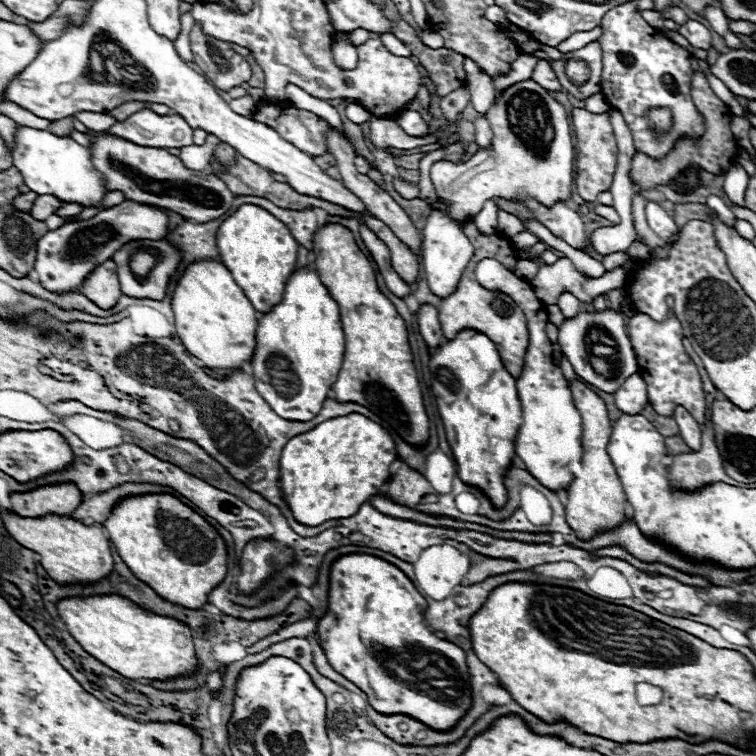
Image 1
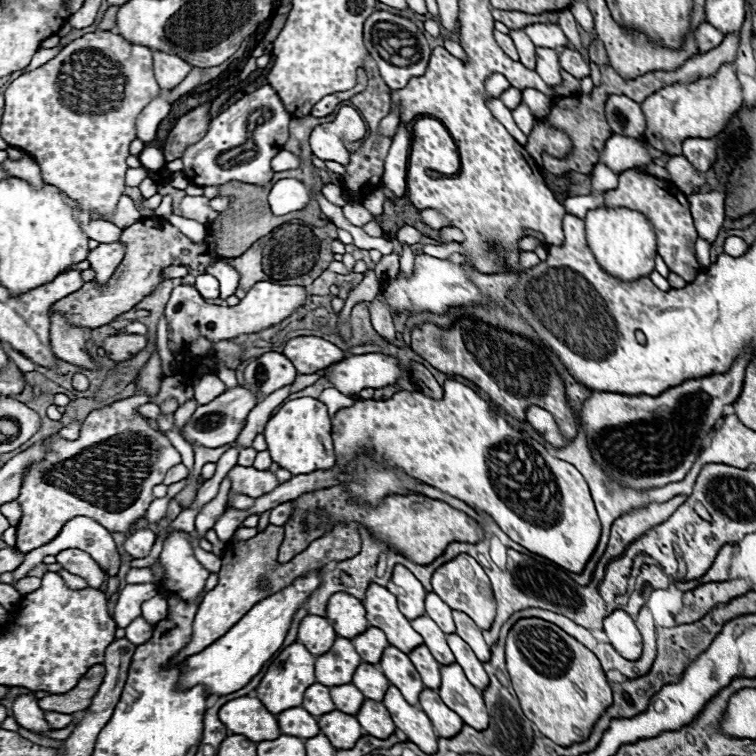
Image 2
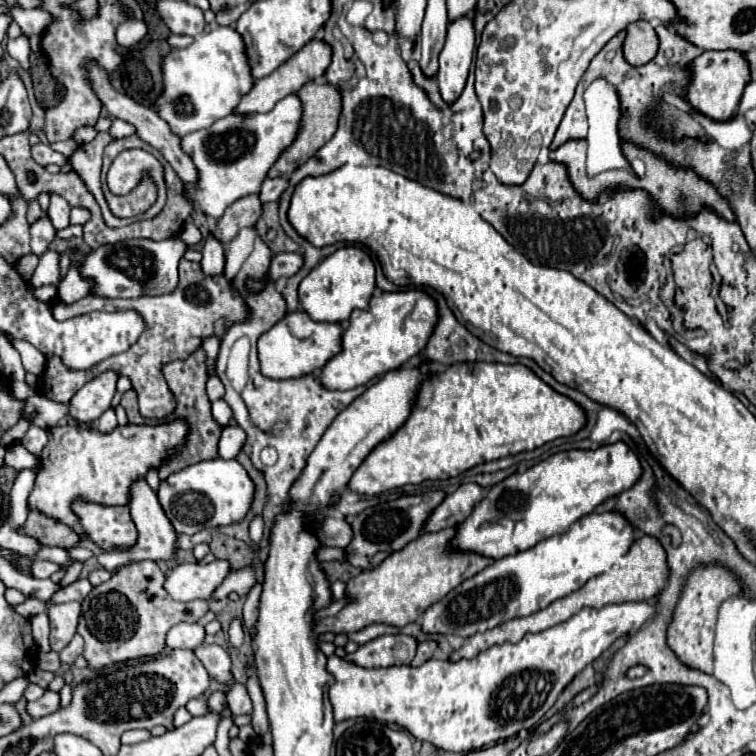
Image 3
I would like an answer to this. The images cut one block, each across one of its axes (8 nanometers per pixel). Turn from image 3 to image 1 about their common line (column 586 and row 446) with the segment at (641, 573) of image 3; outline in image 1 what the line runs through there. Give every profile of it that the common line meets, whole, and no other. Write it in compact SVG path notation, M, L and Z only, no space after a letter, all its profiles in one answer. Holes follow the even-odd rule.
M572 380L568 384L570 384L574 406L582 416L582 468L574 474L574 480L566 488L566 496L568 496L566 520L570 528L580 538L586 540L596 532L604 532L604 528L612 528L612 524L620 524L620 520L626 520L626 514L624 514L626 496L624 496L620 478L614 470L614 464L606 452L610 432L612 432L612 422L608 418L604 400L578 380Z

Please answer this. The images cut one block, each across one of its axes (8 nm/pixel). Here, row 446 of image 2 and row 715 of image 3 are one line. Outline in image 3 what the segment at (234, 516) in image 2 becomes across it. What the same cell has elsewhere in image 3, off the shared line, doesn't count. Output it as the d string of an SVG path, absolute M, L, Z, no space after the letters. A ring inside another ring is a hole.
M626 602L626 604L608 604L600 610L596 608L582 608L578 614L574 614L572 618L568 618L566 622L560 622L544 632L538 632L538 634L526 634L520 642L512 644L512 642L506 642L502 646L492 646L484 652L480 652L476 658L472 660L460 660L460 662L450 662L450 660L428 660L426 664L422 664L420 668L412 668L412 666L388 666L388 668L362 668L362 666L356 666L352 662L346 662L338 656L328 656L328 662L326 662L326 670L334 676L334 684L330 686L330 702L334 706L334 718L336 722L340 720L348 720L348 718L374 718L374 720L384 720L384 722L392 722L392 724L400 724L404 730L408 730L414 738L418 740L426 740L426 742L432 742L436 748L440 750L450 750L450 752L458 752L458 754L466 754L466 752L472 752L472 750L480 750L484 746L490 746L490 744L496 744L500 740L506 740L506 738L512 738L512 736L518 736L522 730L530 732L534 730L546 716L546 712L556 704L558 696L562 694L562 690L572 682L572 678L582 672L590 662L594 662L604 650L608 650L608 646L624 636L624 634L630 634L630 632L636 632L640 630L652 616L654 616L654 606L648 604L648 602Z

